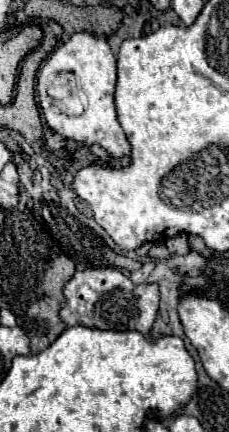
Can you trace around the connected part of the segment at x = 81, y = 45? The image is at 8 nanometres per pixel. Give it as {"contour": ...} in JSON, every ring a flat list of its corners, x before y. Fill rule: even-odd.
{"contour":[[74,33,62,47,58,47,40,67,38,73,38,103,42,107,44,119,50,129,58,131,66,139,82,141,84,145,98,143,112,157,124,157,130,153,128,139,116,119,114,105,114,85,116,85,116,57,106,41,106,37,94,37,92,33],[62,69,70,69,74,77,78,77,78,85,82,85,82,93,86,93,86,113,78,113,78,117,66,117,66,113,58,113,54,105,50,105,50,97,46,97,46,81,54,73,62,73]]}

